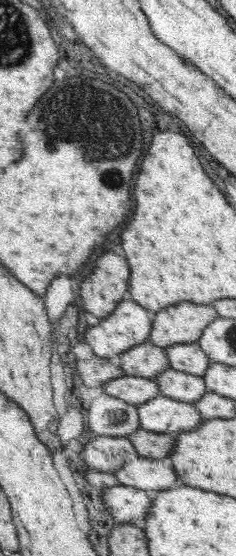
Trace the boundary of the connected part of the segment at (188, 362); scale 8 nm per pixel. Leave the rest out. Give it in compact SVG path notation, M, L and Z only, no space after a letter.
M197 343L172 344L164 350L172 368L201 378L212 362Z

